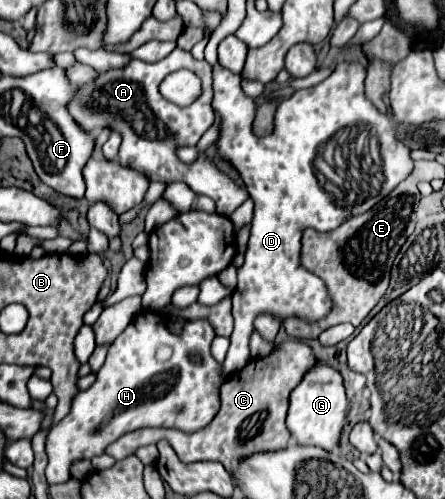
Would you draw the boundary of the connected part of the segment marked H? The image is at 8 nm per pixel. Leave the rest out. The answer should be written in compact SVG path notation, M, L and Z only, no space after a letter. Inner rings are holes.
M148 310L138 314L112 342L96 382L76 394L70 414L50 430L46 440L48 482L66 482L74 462L104 454L108 444L128 432L140 428L178 428L190 434L206 428L220 410L220 386L227 379L221 374L221 364L210 354L212 338L212 326L202 320L190 320L176 336L168 332L162 316ZM164 348L172 350L170 358L158 356ZM192 350L198 350L202 364L190 362Z

